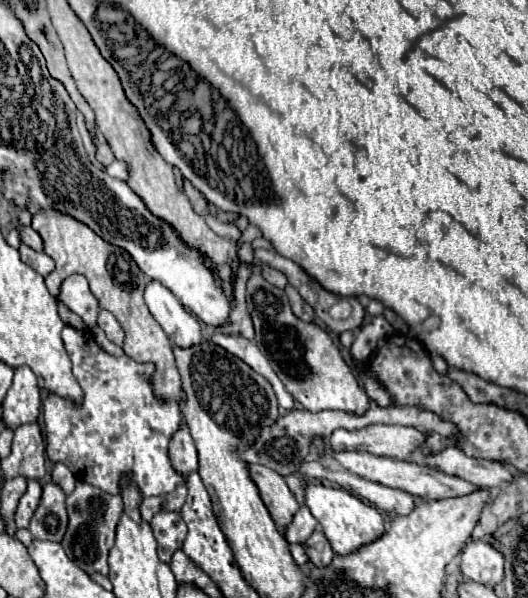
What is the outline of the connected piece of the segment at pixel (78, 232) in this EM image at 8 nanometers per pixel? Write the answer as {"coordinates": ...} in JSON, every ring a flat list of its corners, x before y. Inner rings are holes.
{"coordinates":[[40,209,32,217,32,229,40,233,44,239,44,253,48,253,56,267,52,273,46,275,46,287,52,297,57,296,61,283,66,275,72,273,82,273,86,275,90,289,94,291,94,297,100,301,102,309,108,309,110,313,116,315,116,319,122,323,126,331,126,341,124,341,124,351,138,361,152,361,156,363,156,373,152,377,152,387,158,397,166,399,182,399,182,387,180,387,180,375,174,363,170,339,164,333,164,329,158,325,158,321,152,317,144,303,144,287,150,281,140,267,134,263,130,253,122,247,110,245,104,241,100,235,96,235,88,225,80,223,72,215,60,213,56,209]]}

